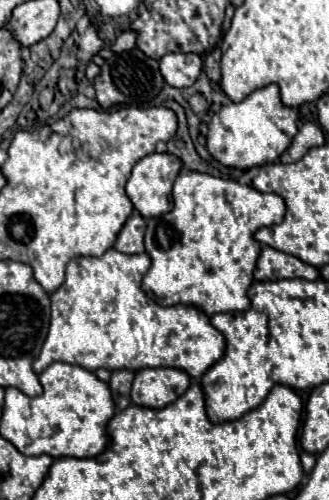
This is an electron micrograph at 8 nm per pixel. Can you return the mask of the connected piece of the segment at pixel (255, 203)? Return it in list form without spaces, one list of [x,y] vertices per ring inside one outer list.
[[[197,171],[179,173],[171,195],[173,209],[147,221],[145,251],[151,257],[151,267],[143,277],[143,291],[147,295],[153,293],[165,305],[193,305],[207,317],[223,311],[245,311],[251,305],[247,287],[253,283],[253,269],[261,251],[253,233],[261,227],[281,223],[285,201],[275,193],[261,193],[249,185],[239,185],[233,179],[219,179]]]

